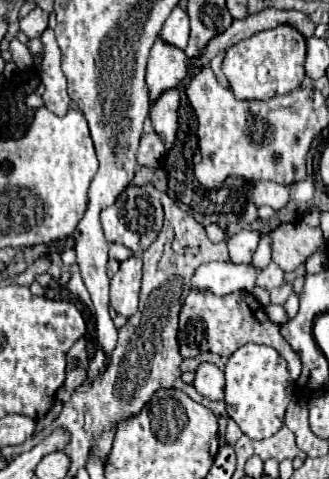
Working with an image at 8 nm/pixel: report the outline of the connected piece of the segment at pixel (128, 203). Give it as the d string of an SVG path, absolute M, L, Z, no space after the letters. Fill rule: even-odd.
M128 187L118 201L112 207L102 209L100 213L100 223L106 235L108 243L120 243L124 247L128 247L134 255L144 253L152 241L156 241L160 229L162 229L162 221L164 221L164 213L160 207L160 213L156 213L150 195L142 189L142 187Z

